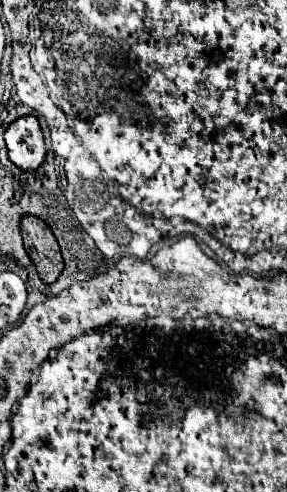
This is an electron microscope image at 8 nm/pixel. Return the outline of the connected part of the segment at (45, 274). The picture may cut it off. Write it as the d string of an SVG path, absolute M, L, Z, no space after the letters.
M34 215L22 217L20 227L24 237L24 249L34 261L40 279L44 283L54 283L60 277L64 263L62 263L60 247L52 229Z

